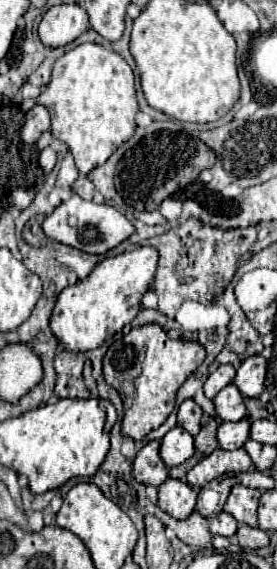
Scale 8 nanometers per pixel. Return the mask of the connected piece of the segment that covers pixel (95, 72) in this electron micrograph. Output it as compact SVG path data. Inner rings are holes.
M80 44L56 60L46 90L42 90L40 96L32 100L24 100L22 110L30 110L30 106L36 104L46 106L52 120L52 136L68 146L79 173L86 176L90 170L102 166L116 152L116 148L134 134L134 116L138 112L138 102L132 68L120 54L112 52L110 48L98 44Z

